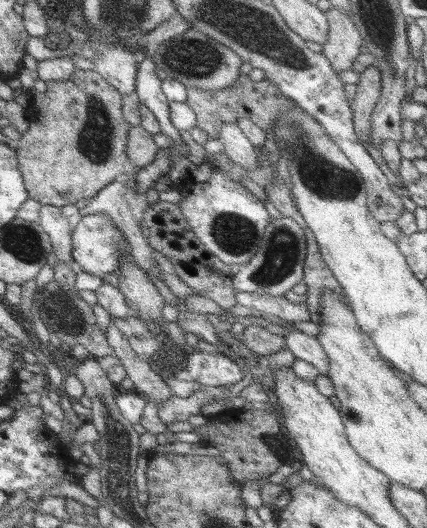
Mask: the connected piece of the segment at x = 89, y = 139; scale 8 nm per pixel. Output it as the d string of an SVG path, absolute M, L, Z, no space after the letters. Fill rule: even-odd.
M78 70L70 79L47 82L45 92L36 93L33 106L28 107L32 128L16 146L29 188L29 196L43 205L66 207L80 199L94 198L126 173L129 158L129 135L133 129L126 120L125 95L100 72Z

